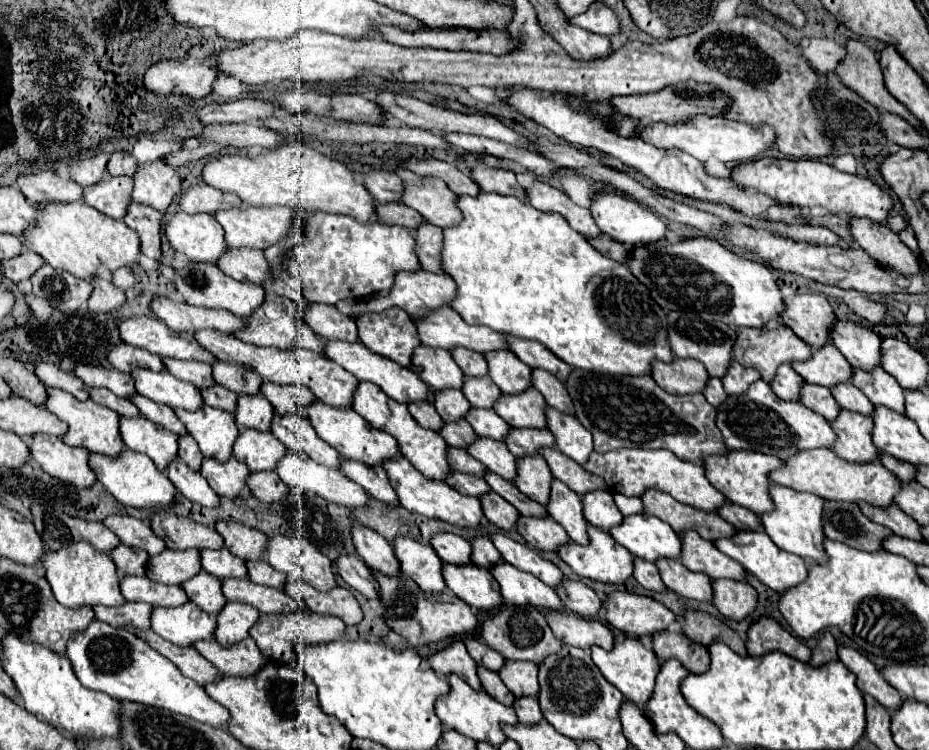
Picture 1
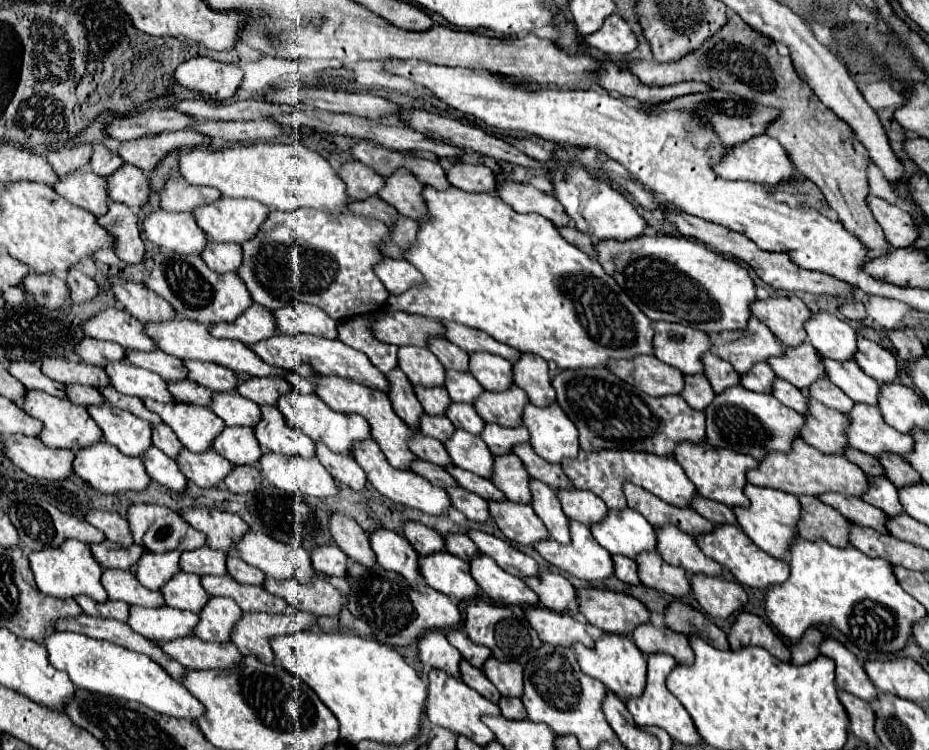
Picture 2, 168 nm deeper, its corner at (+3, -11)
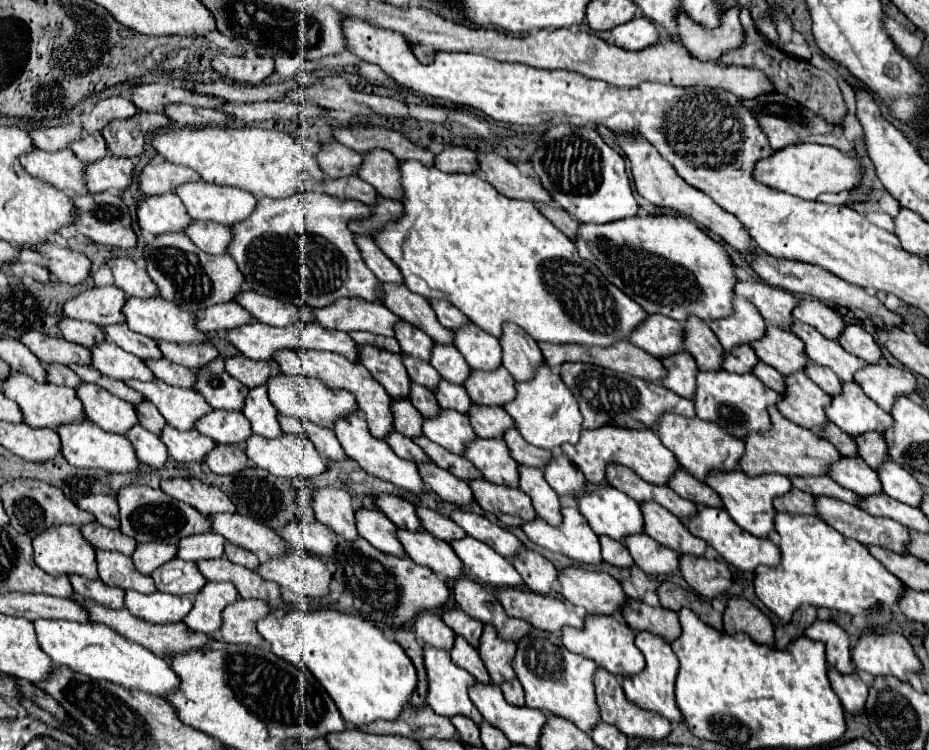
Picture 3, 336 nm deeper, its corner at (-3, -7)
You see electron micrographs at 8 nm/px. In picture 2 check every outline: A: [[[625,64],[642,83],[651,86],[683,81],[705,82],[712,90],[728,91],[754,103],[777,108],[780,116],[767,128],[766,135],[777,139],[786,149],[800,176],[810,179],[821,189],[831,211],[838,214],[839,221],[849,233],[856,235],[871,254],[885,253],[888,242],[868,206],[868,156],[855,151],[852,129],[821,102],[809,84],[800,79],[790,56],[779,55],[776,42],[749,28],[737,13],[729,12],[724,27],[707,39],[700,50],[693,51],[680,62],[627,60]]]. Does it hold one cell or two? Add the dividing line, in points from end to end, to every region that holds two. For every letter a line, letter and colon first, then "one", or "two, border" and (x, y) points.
A: one

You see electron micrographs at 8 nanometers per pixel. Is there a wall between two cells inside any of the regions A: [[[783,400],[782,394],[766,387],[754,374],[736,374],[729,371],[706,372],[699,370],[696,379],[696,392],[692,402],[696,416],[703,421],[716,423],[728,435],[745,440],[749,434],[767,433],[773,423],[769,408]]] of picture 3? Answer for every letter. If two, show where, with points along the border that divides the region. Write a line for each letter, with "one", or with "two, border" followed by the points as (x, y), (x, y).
A: one

